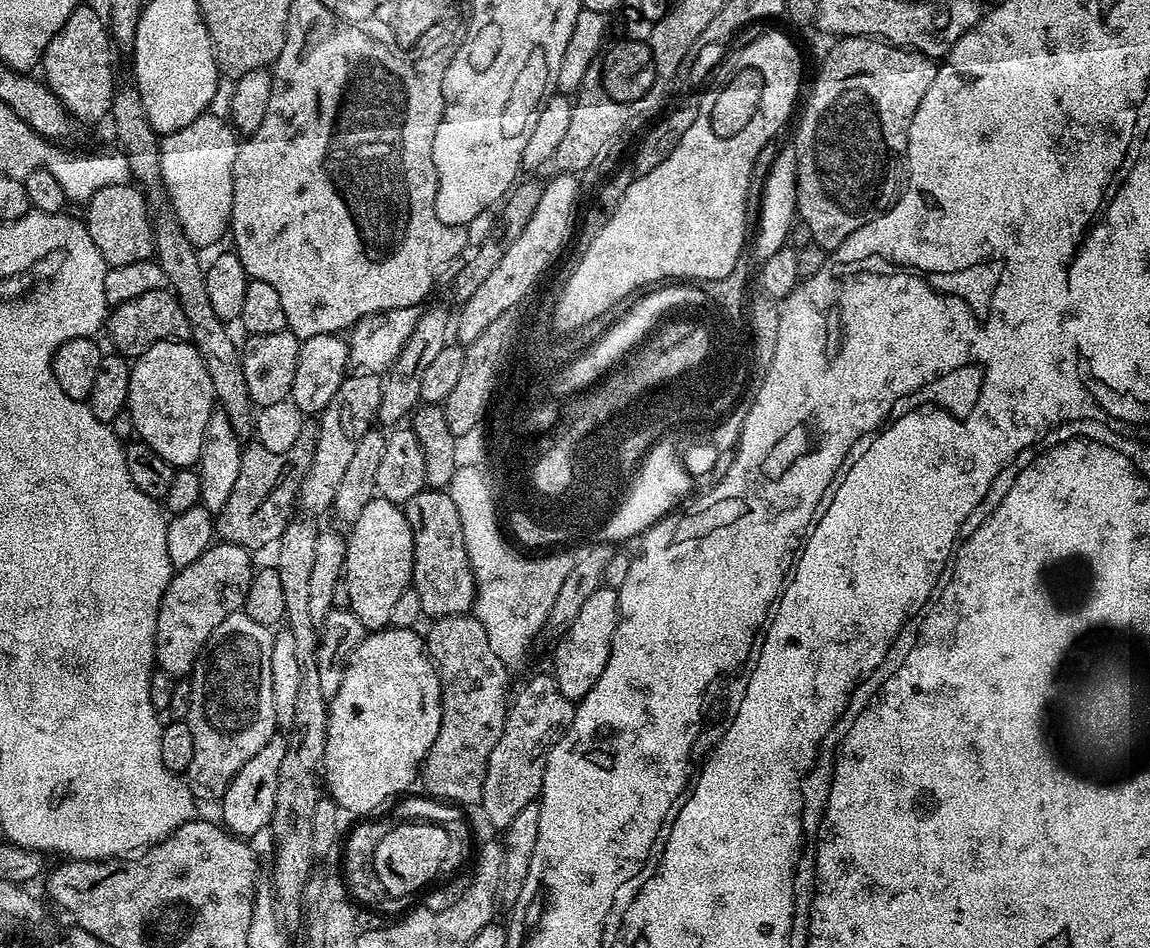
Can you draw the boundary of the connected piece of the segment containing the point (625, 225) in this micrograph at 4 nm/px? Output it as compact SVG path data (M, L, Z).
M785 34L780 40L780 82L768 84L766 106L760 118L750 125L747 138L740 142L717 138L708 126L706 114L700 110L690 130L682 134L682 142L674 146L663 165L634 182L631 191L618 202L613 216L602 226L589 248L579 253L580 261L569 274L556 304L555 327L560 327L564 334L575 333L584 323L599 320L604 313L620 306L616 304L622 303L631 292L639 293L657 282L672 282L677 278L684 282L727 280L729 274L737 271L736 263L744 248L744 231L750 228L750 221L746 218L746 198L758 150L773 143L776 135L783 130L784 123L792 116L792 107L799 92L800 52L792 36Z

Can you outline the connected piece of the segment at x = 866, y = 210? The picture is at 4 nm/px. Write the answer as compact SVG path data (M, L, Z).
M846 36L833 44L836 45L825 54L816 72L816 81L804 104L794 139L798 220L808 227L820 250L842 246L854 230L866 226L866 222L896 203L906 172L910 122L914 122L914 110L918 110L918 102L922 102L926 90L930 90L938 67L933 57L913 52L911 48L899 48L897 44L877 40L875 36Z

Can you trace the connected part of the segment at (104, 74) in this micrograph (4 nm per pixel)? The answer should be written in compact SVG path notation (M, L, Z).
M81 6L66 18L66 26L50 38L44 51L43 83L62 102L73 121L96 124L110 113L112 100L118 89L118 81L112 73L112 48L114 41L106 27L106 20L92 8Z

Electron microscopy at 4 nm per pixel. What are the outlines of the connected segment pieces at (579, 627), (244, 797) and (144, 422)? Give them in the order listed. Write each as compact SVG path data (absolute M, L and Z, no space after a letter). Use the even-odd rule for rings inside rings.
M602 586L594 590L590 598L586 598L582 610L578 610L578 618L574 618L572 625L564 629L559 637L560 645L556 648L556 657L552 660L551 671L558 682L558 690L566 699L579 702L586 694L590 694L590 690L594 690L594 682L598 682L602 670L606 670L619 617L619 591Z
M277 734L234 774L230 786L224 791L218 801L220 807L219 819L223 827L227 828L233 836L241 838L252 838L255 832L260 832L269 827L272 822L272 815L278 802L278 770L282 770L282 757L286 754L287 739ZM224 819L224 820L223 820Z
M188 340L154 342L150 350L135 357L126 416L132 419L142 443L172 469L188 470L199 465L208 423L216 407L210 374Z

